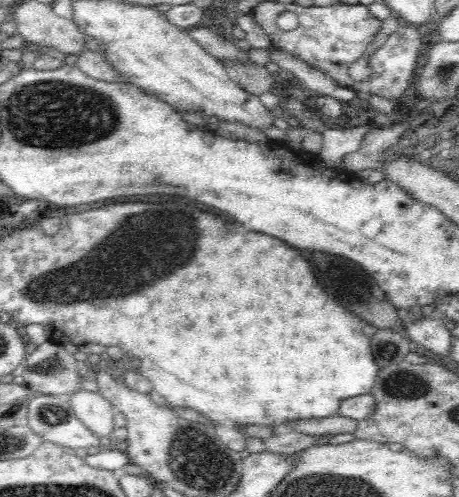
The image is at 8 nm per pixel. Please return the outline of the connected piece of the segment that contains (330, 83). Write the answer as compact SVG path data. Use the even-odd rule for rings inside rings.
M270 47L268 51L270 51L268 57L270 57L271 62L278 64L282 70L288 70L296 78L299 78L307 93L326 95L344 104L355 97L353 89L336 83L336 81L333 81L332 78L326 76L322 71L318 71L318 68L312 67L300 61L300 59L296 59L291 54L274 47Z

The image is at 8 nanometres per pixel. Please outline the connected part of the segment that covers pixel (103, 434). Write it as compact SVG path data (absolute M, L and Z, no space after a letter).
M89 387L72 396L68 402L78 421L99 439L101 446L106 446L116 429L112 404L101 394L90 391Z

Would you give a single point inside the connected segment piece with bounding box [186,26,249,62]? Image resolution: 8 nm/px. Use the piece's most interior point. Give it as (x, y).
(211, 42)

